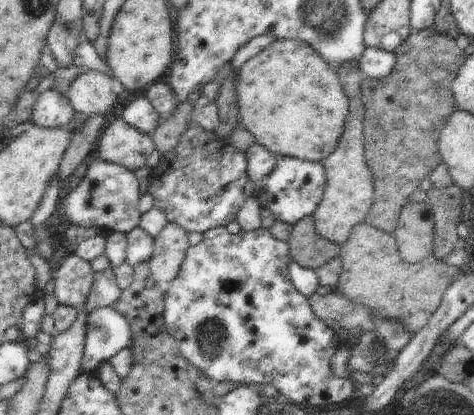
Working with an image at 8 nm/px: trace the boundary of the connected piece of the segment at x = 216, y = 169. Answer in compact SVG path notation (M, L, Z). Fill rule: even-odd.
M190 122L179 144L161 156L156 168L148 170L148 193L153 195L154 206L166 214L169 223L177 223L187 232L203 234L212 228L226 227L229 222L236 220L241 205L247 199L243 191L245 182L249 180L246 168L246 153L238 151L228 139L216 138L213 131Z

